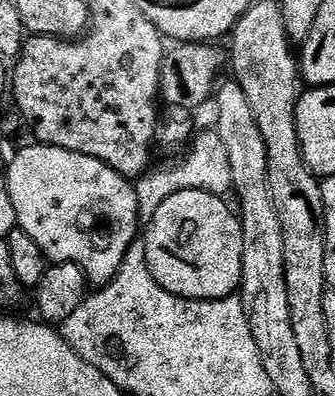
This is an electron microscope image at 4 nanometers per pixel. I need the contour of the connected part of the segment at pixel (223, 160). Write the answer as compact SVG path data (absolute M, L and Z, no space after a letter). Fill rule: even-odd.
M214 129L204 132L201 130L191 140L188 149L184 159L176 165L160 171L151 170L135 182L141 222L151 221L154 213L158 211L158 207L178 191L206 191L207 194L223 197L231 192L233 180L231 178L230 155L226 146L223 145L221 136Z

